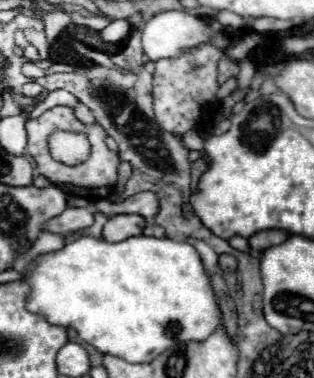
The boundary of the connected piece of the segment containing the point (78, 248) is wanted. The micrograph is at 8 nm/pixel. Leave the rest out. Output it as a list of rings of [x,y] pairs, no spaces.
[[[142,234],[110,244],[102,238],[82,236],[58,252],[40,256],[26,280],[32,286],[32,294],[26,304],[30,312],[42,314],[50,324],[76,328],[84,342],[102,354],[112,354],[126,362],[152,362],[174,344],[206,340],[222,324],[222,310],[210,278],[200,254],[188,242],[150,238]]]

